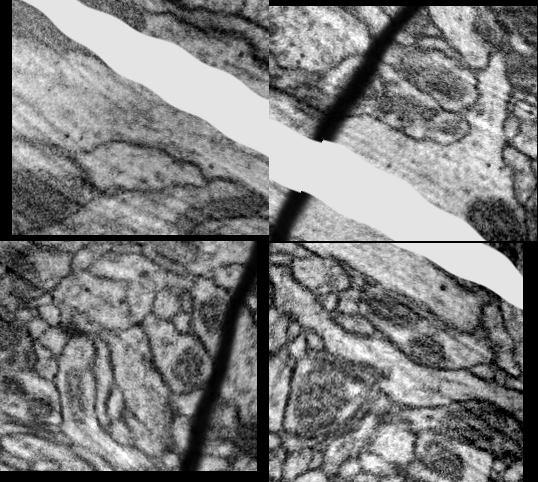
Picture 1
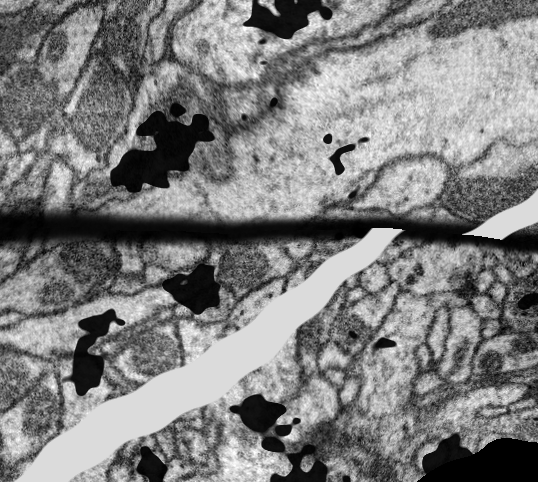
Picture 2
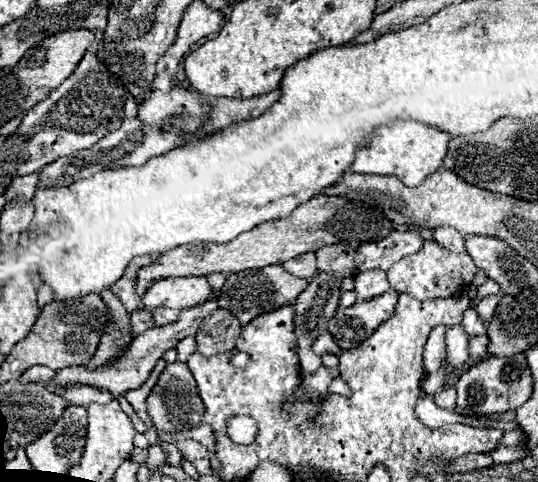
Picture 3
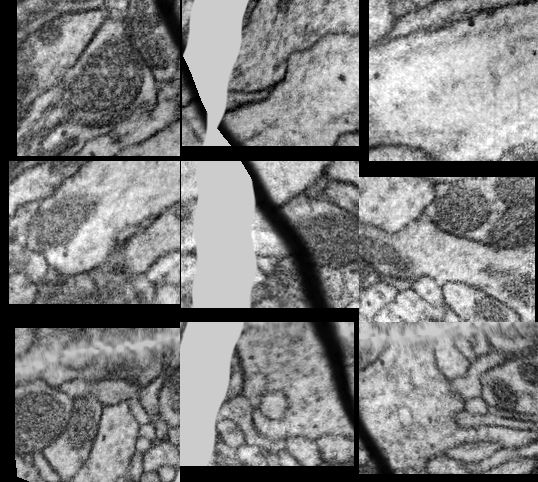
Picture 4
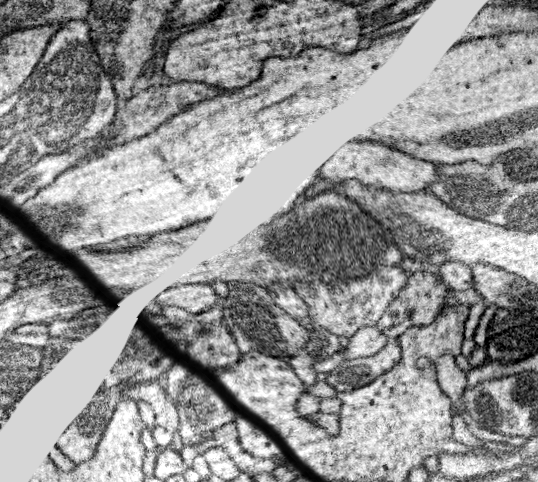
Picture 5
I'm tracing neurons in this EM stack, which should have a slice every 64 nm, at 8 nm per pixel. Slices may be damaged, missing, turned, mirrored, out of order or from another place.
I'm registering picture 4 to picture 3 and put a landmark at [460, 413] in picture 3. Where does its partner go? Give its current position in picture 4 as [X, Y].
[494, 415]

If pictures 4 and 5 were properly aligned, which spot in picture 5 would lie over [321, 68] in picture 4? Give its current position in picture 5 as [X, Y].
[303, 76]

